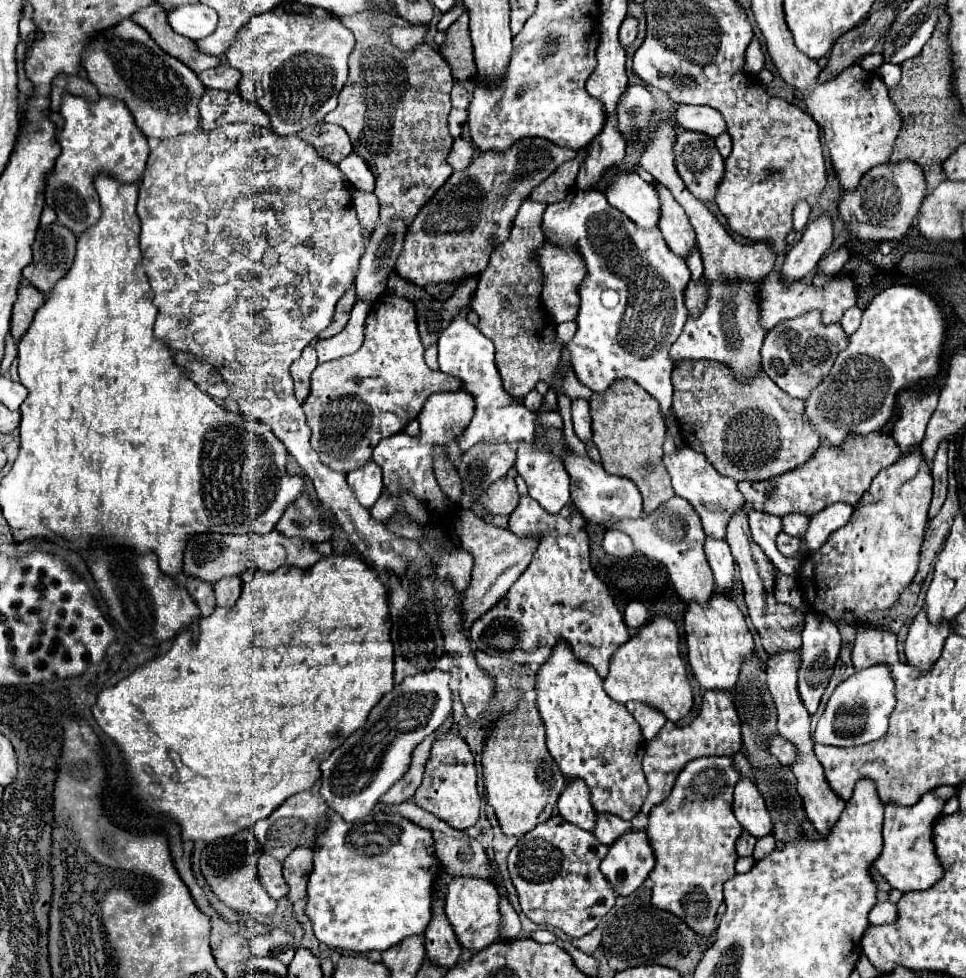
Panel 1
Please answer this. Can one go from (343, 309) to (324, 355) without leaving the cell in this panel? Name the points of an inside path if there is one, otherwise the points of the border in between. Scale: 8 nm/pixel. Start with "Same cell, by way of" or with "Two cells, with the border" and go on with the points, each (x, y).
Two cells, with the border (321, 337), (329, 338), (333, 335), (337, 335), (337, 333), (340, 333), (347, 326), (349, 319)

